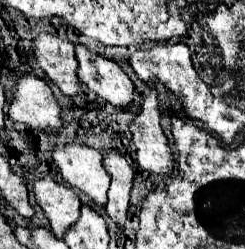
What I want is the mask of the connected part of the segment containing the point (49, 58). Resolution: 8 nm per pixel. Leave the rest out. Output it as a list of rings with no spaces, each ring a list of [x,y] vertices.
[[[40,33],[36,39],[32,39],[32,45],[32,53],[48,79],[56,83],[64,95],[78,95],[80,81],[76,77],[78,63],[74,57],[74,45],[50,33]]]

